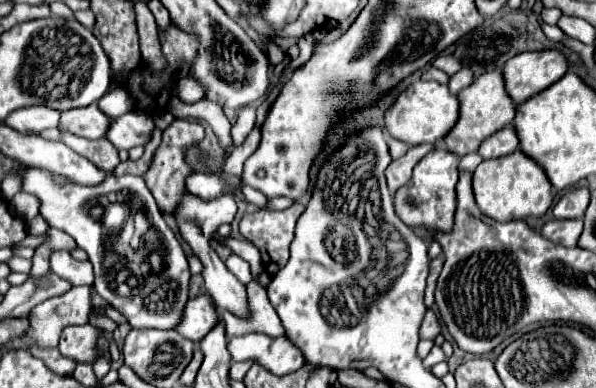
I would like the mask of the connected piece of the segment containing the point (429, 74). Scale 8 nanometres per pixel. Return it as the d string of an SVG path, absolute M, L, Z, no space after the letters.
M427 67L423 71L421 79L425 79L425 81L437 81L437 83L447 83L449 81L449 75L443 73L443 71L439 71L439 69L435 69L435 67Z

